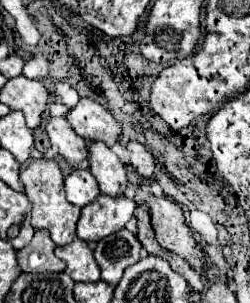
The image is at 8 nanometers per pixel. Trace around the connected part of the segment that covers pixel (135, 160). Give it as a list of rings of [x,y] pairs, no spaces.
[[[129,142],[125,148],[127,148],[129,154],[131,154],[129,164],[131,164],[141,176],[145,176],[145,178],[153,176],[155,162],[153,162],[153,156],[143,148],[143,144],[139,144],[139,142]]]

